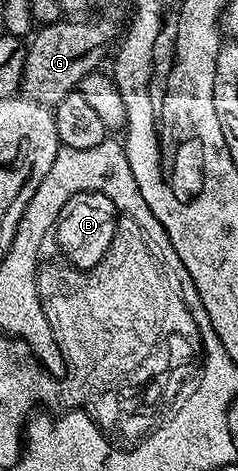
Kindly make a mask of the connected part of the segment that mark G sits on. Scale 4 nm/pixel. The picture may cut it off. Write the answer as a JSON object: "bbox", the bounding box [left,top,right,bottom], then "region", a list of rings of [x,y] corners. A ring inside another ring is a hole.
{"bbox":[20,19,114,106],"region":[[[63,19],[41,26],[29,38],[20,86],[25,96],[42,105],[56,106],[64,95],[75,92],[81,86],[78,84],[101,63],[114,37],[114,29],[106,21],[82,20],[86,19]]]}

